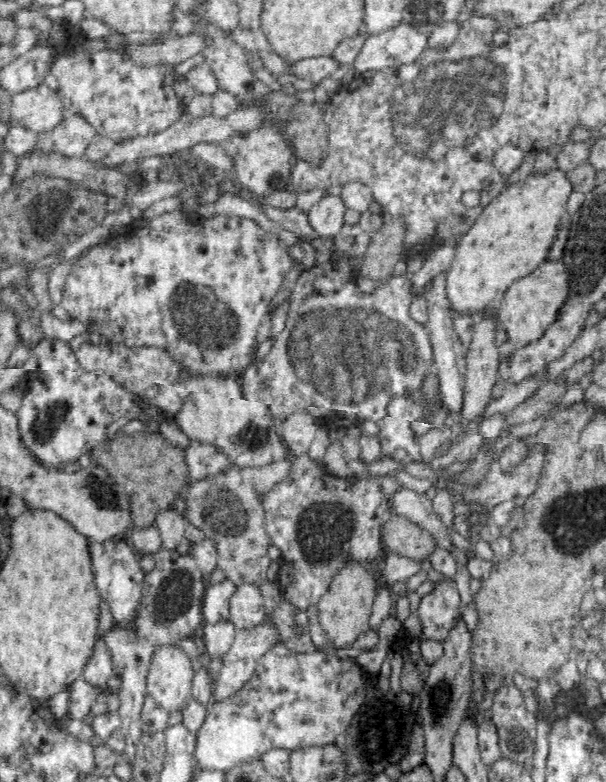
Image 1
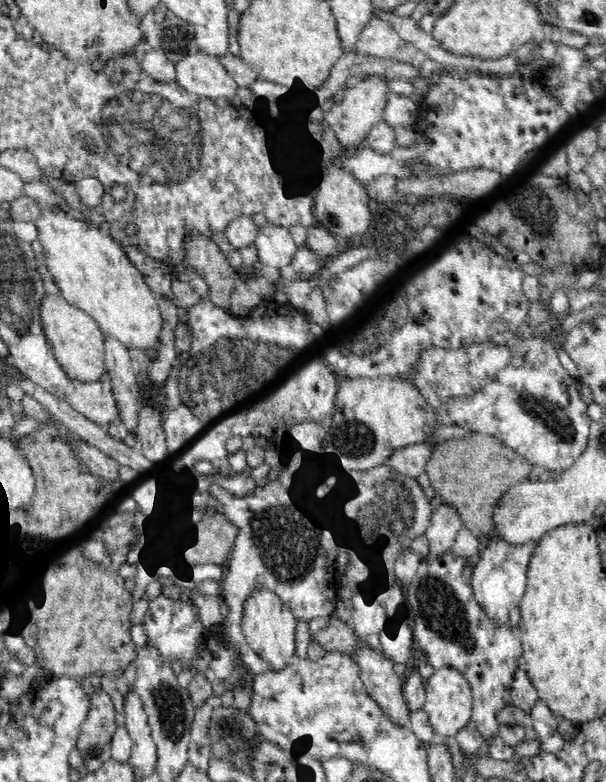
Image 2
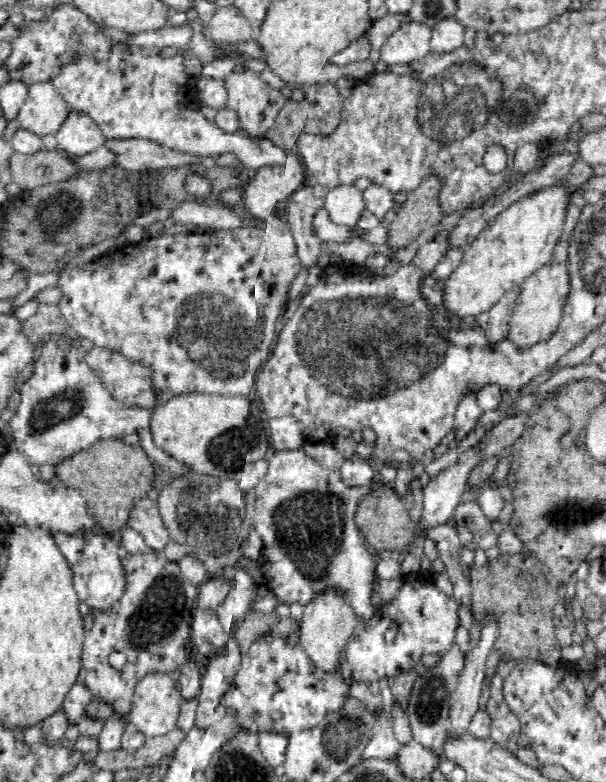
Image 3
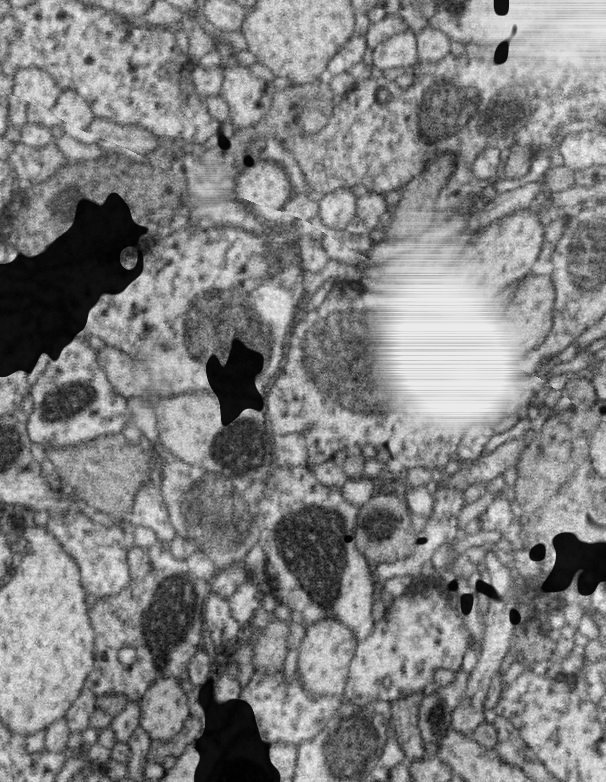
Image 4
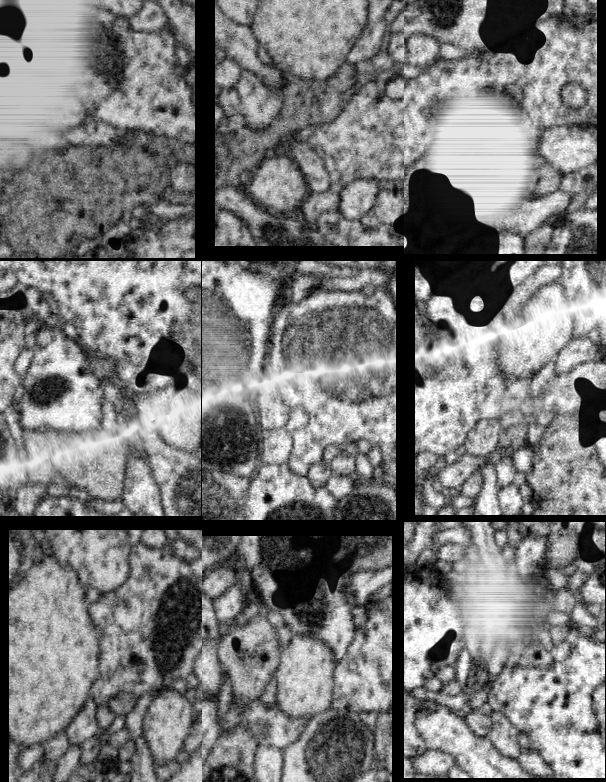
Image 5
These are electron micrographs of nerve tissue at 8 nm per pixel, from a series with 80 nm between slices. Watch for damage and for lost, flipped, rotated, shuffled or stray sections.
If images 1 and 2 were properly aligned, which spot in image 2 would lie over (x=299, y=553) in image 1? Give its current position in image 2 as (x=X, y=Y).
(x=311, y=560)

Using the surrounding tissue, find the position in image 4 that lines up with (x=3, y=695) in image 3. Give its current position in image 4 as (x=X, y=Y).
(x=13, y=691)

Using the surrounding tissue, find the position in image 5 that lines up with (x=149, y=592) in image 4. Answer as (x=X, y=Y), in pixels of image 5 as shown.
(x=155, y=593)

